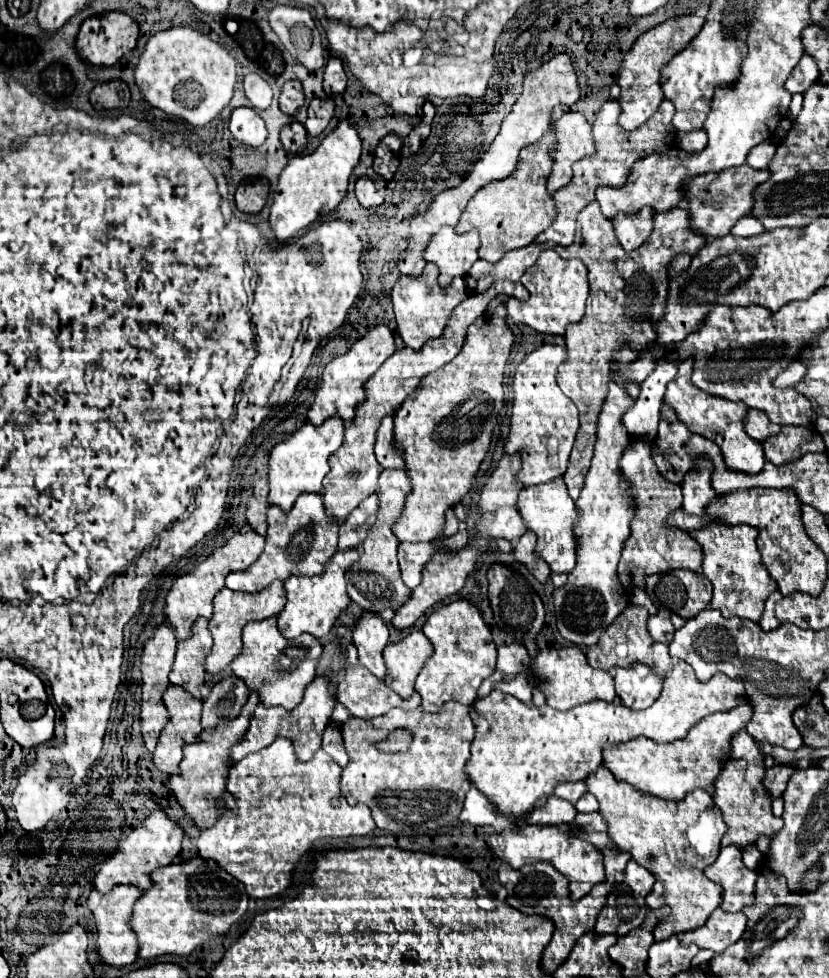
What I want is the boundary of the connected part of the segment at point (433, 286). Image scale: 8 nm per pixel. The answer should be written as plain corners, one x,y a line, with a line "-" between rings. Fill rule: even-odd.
426,264
424,272
416,278
402,278
394,284
392,292
392,304
394,304
394,316
398,324
398,334
402,336
404,344
412,350
420,350
428,340
438,338
460,300
468,298
468,290
464,290
464,280
454,278
446,288
440,288
436,282
436,268
432,264

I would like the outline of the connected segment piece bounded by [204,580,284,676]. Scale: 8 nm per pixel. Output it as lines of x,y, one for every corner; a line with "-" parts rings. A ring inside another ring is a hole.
276,580
270,586
266,586
264,590
256,592
256,594
244,594
244,592
232,592
228,588
220,590
214,598
214,614
210,618
210,632
214,638
212,650
206,656
206,672
216,676
218,672
222,672
232,658
236,658
236,654
240,654
240,634
242,628
250,622
250,620
264,620
270,616
276,616
280,610
284,608
284,590
282,590
282,582

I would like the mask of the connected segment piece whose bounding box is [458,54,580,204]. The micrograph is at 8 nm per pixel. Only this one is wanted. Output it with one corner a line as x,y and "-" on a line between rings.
556,54
556,56
552,56
550,62
542,64
538,70
528,72
524,78
522,94
516,100
516,104
512,106
512,112
504,118
496,140
490,144
488,152
474,164
470,176
458,184
460,188
464,188
466,204
476,194
478,188
486,186
486,182
502,180
514,172
516,162
518,162
518,152
524,146
538,142
550,130
550,112
554,106
566,104
566,102
576,102
578,98
580,98
578,76
572,66
572,60
566,54

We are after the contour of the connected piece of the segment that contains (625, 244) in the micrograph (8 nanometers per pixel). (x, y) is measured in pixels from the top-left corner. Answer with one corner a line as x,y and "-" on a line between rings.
644,208
644,210
640,210
640,214
634,214
634,216
618,214
616,218
612,218
616,238
626,252
636,250
640,244
644,244
648,240
650,232
652,232
654,214
656,212
652,208

